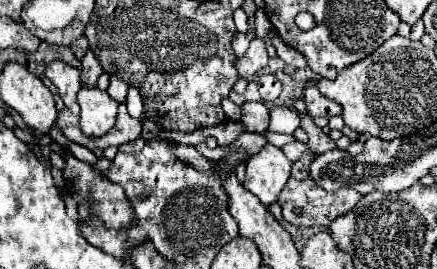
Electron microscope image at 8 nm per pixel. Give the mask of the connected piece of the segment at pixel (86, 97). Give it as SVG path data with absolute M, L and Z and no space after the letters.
M82 88L78 92L80 112L80 128L86 136L98 138L110 132L116 122L118 104L108 96L106 90L100 88Z

